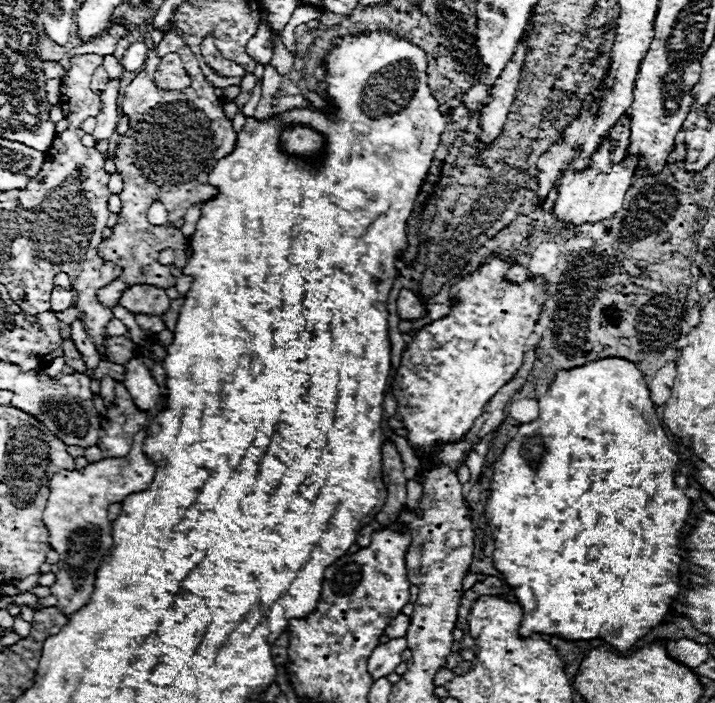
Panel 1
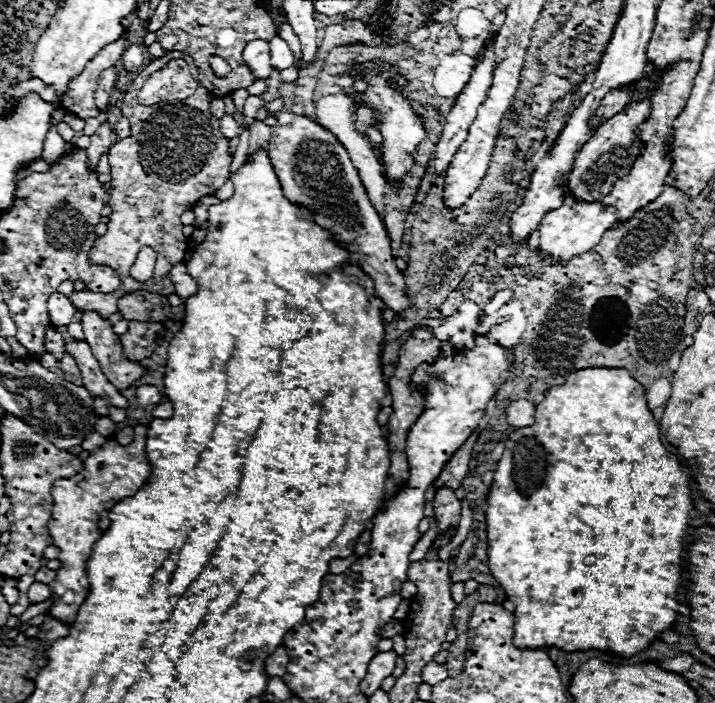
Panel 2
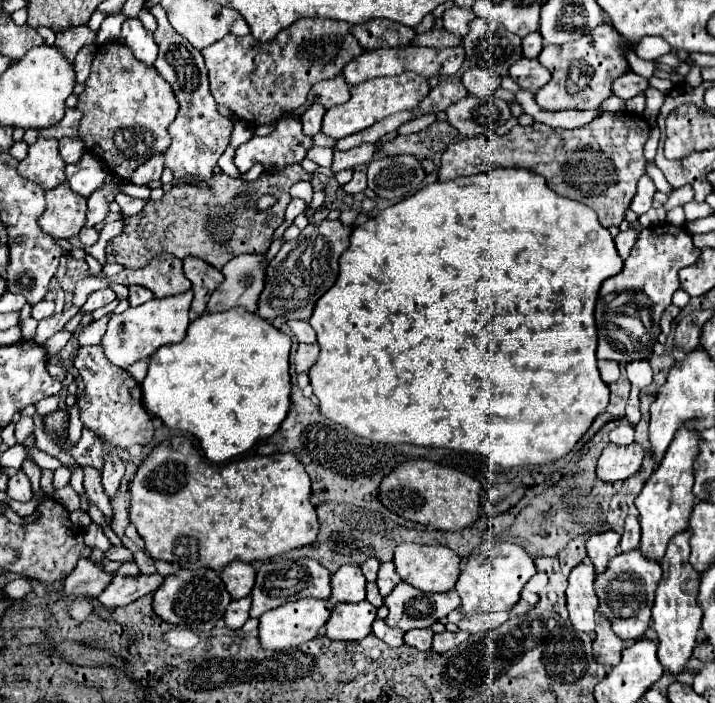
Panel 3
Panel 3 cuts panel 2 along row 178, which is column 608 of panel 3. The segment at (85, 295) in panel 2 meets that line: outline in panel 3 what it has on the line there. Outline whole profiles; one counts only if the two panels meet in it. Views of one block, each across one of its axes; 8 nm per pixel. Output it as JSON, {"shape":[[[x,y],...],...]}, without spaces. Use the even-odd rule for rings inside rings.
{"shape":[[[604,112],[590,124],[564,130],[534,122],[532,126],[514,126],[506,136],[480,134],[450,144],[442,154],[438,180],[446,182],[458,176],[472,176],[490,168],[526,168],[544,174],[548,186],[570,200],[590,206],[604,228],[620,226],[628,210],[640,176],[644,174],[644,144],[650,124],[642,116]]]}

